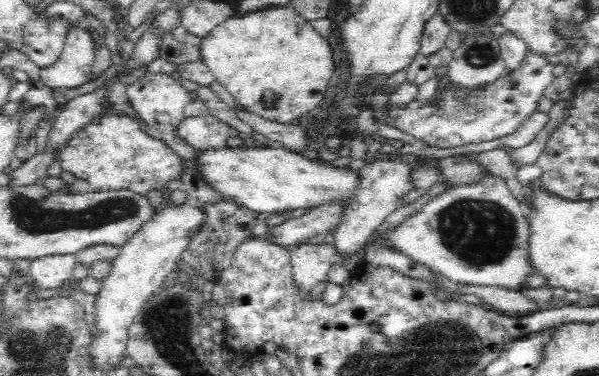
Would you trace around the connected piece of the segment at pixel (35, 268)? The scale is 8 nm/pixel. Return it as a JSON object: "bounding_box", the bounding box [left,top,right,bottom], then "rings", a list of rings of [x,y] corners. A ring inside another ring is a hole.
{"bounding_box":[27,254,76,289],"rings":[[[75,254],[39,257],[30,262],[27,273],[33,276],[37,287],[55,289],[71,278],[76,259]]]}

